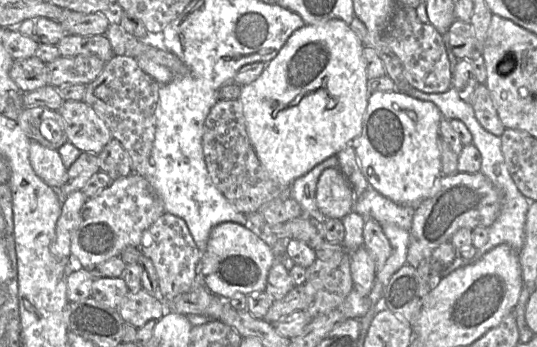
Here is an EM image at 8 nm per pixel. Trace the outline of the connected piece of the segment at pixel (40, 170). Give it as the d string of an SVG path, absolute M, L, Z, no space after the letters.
M30 141L29 160L36 175L50 187L58 189L66 181L67 168L58 150Z

